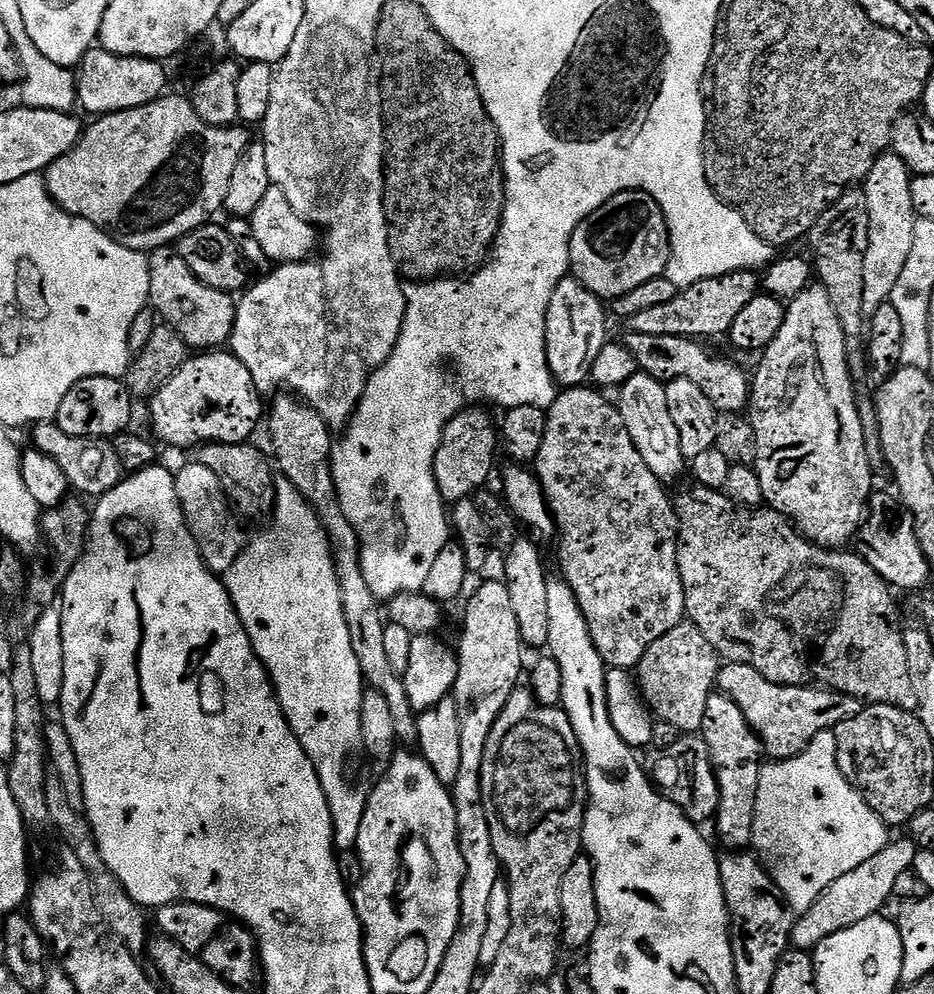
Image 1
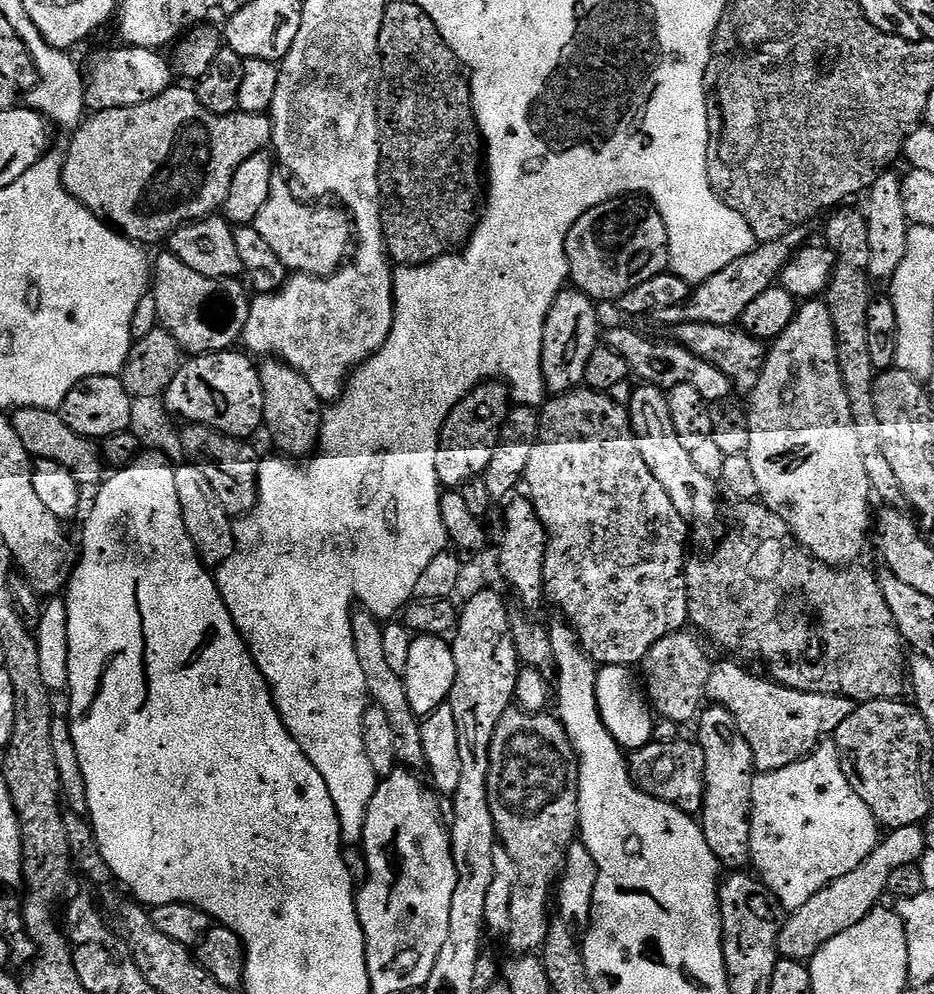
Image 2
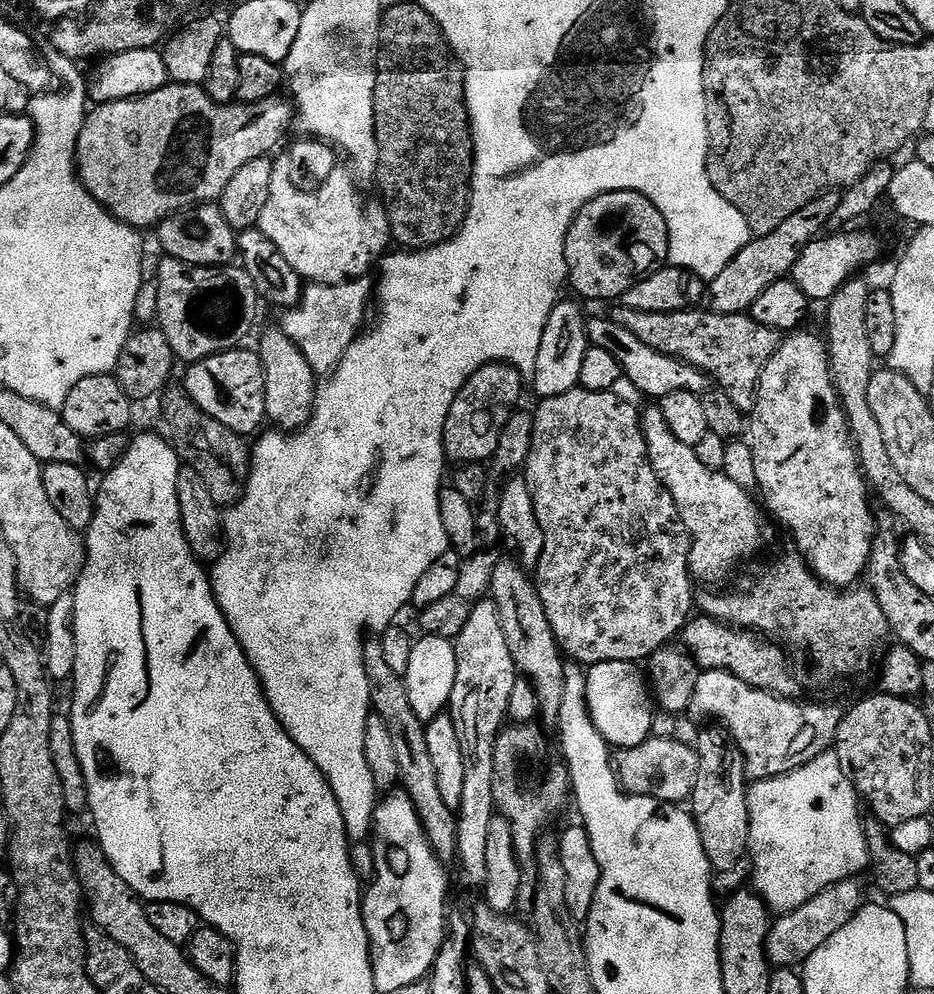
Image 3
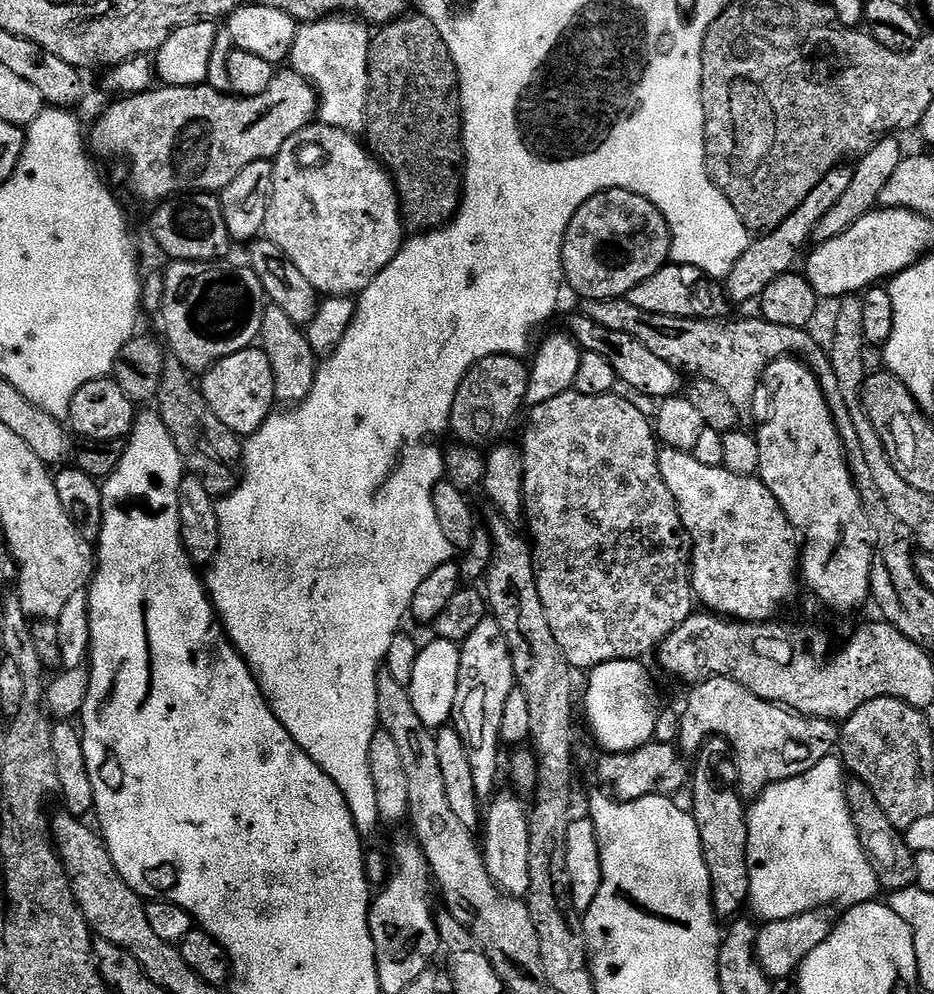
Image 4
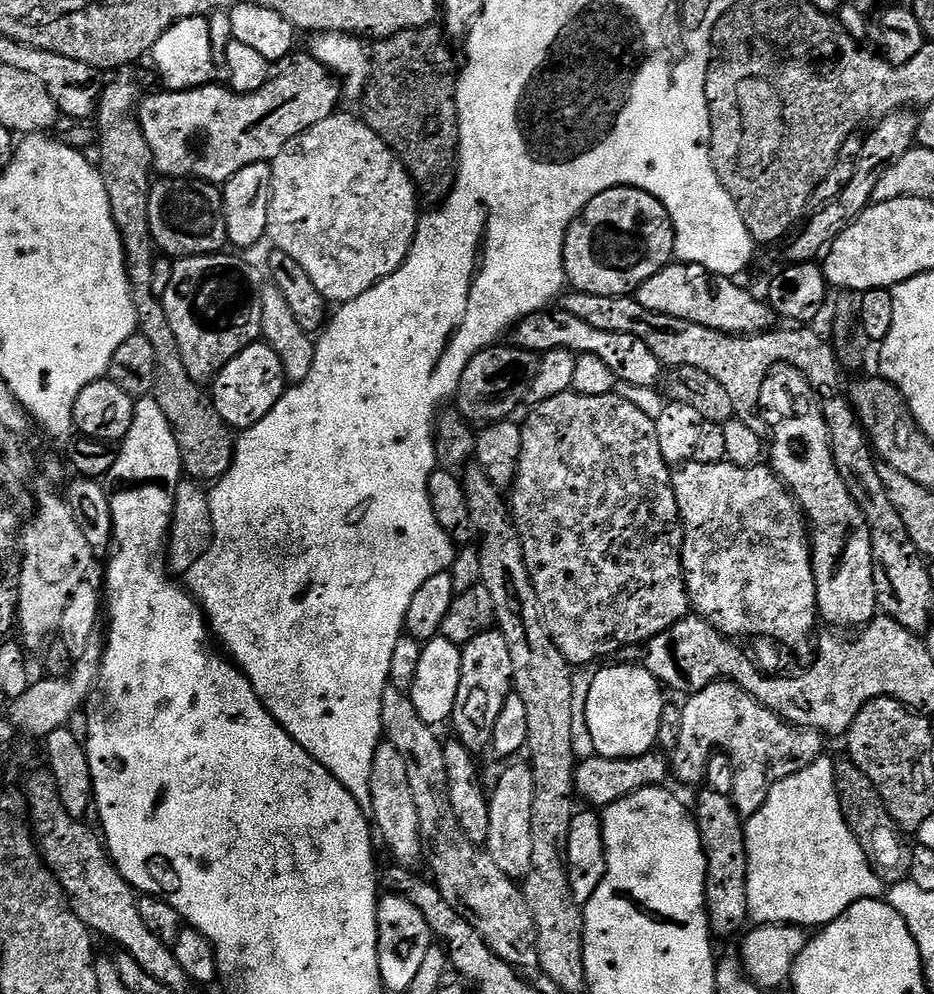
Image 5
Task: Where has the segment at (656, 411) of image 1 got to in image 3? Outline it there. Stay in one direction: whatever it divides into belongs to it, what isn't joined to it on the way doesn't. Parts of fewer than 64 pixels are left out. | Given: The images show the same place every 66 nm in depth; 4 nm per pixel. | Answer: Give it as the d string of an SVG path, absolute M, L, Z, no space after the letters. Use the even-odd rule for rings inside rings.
M653 416L653 420L643 421L644 441L656 477L664 485L664 490L674 498L678 514L692 537L688 554L691 575L697 581L724 580L739 560L767 546L769 517L749 489L730 482L723 470L715 472L702 466L702 462L698 462L696 449L686 446L686 442L678 442L670 426L666 426L663 416Z

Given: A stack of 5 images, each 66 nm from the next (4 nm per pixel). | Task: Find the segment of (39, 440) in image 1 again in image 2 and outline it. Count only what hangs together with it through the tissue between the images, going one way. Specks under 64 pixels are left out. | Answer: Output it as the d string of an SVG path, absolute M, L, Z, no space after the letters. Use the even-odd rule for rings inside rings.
M18 408L11 413L10 419L14 434L18 434L18 439L22 441L22 446L26 446L29 456L66 466L66 470L70 470L70 474L74 474L82 486L96 486L105 479L106 465L97 441L74 434L74 430L66 426L59 411L51 408Z

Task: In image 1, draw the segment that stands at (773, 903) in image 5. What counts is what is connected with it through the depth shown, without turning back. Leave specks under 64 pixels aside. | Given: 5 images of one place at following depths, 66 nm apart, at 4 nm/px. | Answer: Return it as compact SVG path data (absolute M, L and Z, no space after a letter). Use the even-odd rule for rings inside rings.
M835 731L818 734L810 746L794 758L768 762L761 767L751 847L763 857L764 867L774 878L784 903L793 913L810 910L810 906L814 906L814 902L818 902L822 893L838 882L838 878L850 874L850 870L858 870L866 858L874 858L878 850L890 843L888 832L889 825L870 810L858 789L842 774L836 757Z

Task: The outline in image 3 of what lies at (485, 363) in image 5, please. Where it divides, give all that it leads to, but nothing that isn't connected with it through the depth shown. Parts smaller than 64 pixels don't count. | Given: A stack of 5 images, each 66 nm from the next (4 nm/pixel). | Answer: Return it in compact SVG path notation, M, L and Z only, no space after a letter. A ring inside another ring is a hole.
M484 364L454 398L450 414L444 423L444 454L456 466L478 464L491 461L498 450L502 430L514 412L520 400L520 380L522 374L511 364Z

